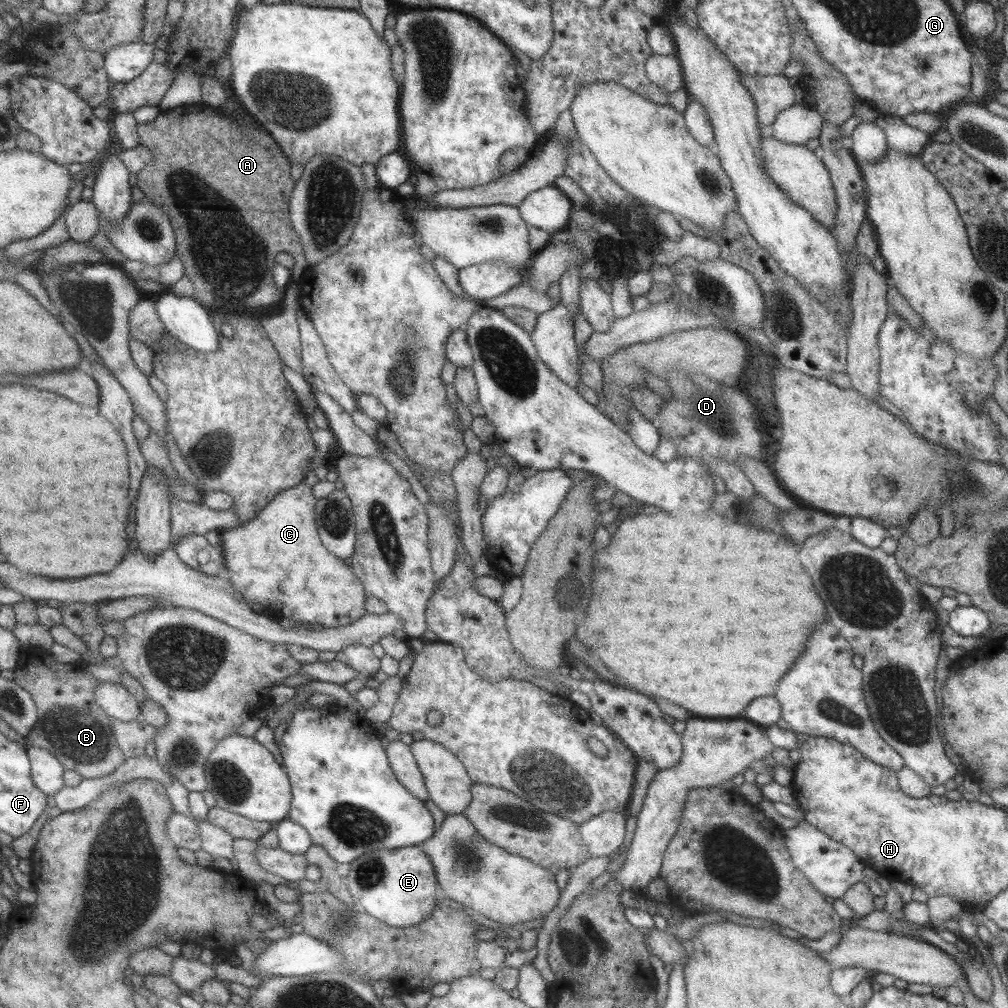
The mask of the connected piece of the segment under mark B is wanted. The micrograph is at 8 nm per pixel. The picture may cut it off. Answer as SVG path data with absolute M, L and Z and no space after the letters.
M23 647L18 653L17 664L12 670L13 680L30 694L36 706L37 722L28 732L28 745L44 749L58 760L65 770L77 772L82 779L99 779L109 777L121 765L125 758L117 749L111 730L111 717L105 714L93 698L95 687L101 683L95 680L91 674L85 672L83 663L59 663L50 652L42 649Z

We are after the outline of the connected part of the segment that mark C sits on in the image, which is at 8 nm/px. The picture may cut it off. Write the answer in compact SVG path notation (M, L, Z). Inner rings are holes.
M303 481L277 493L251 520L230 530L218 531L219 548L224 558L224 568L229 573L229 583L237 594L252 604L258 602L265 609L273 610L277 617L301 621L304 625L319 624L336 627L351 624L366 612L365 594L360 580L342 559L327 552L319 541L314 521L314 505L317 504L311 487Z

